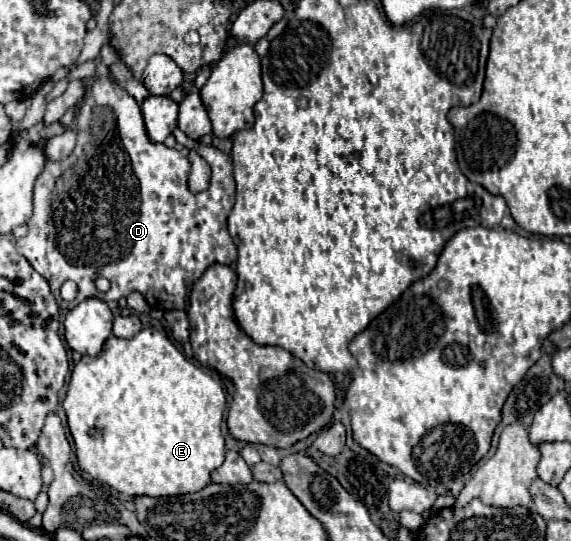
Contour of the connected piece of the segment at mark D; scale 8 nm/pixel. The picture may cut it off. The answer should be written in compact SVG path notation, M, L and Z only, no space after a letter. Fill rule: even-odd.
M98 79L92 85L92 93L80 111L84 111L84 115L92 115L90 141L84 145L84 155L76 161L74 167L64 173L60 169L60 161L46 161L46 167L34 187L34 215L26 223L28 235L16 241L18 253L24 255L28 263L48 281L62 309L74 309L88 297L102 299L110 309L116 309L116 303L122 297L128 297L132 291L142 293L152 309L184 309L188 295L186 291L194 281L198 281L208 265L230 265L236 261L236 245L228 233L226 223L228 213L234 205L232 157L212 145L198 143L196 151L212 167L212 177L206 191L192 195L186 185L190 151L186 147L170 149L162 143L150 143L136 99L130 97L120 85L114 81ZM98 277L106 277L112 283L112 289L108 293L96 289ZM68 279L78 285L78 295L74 301L64 301L60 297L60 287Z

